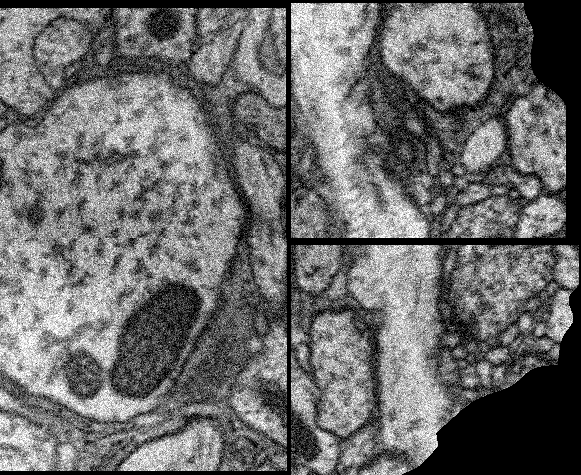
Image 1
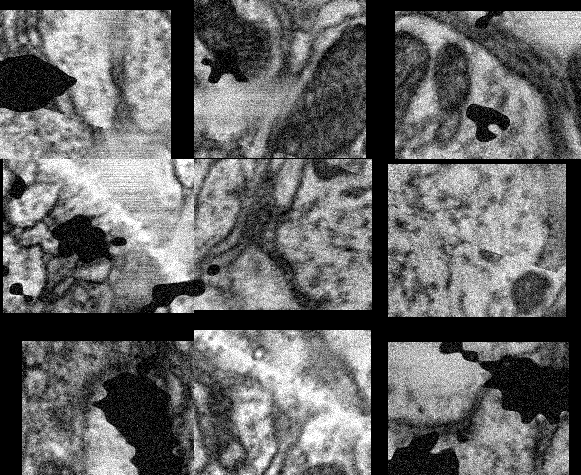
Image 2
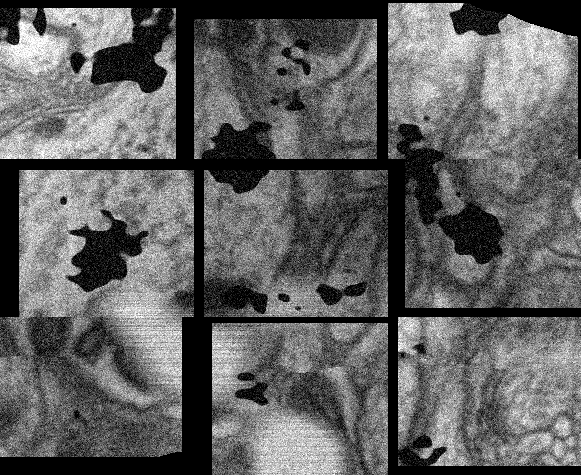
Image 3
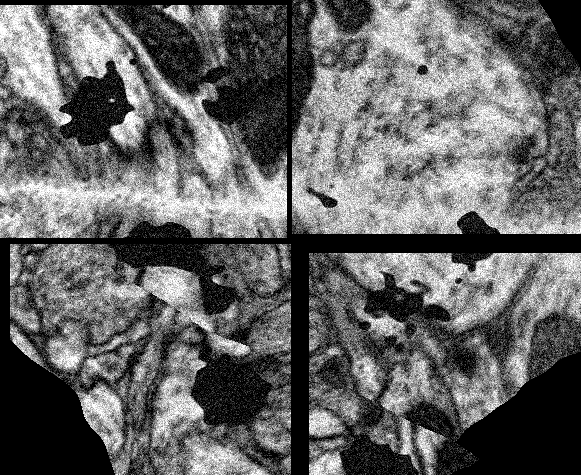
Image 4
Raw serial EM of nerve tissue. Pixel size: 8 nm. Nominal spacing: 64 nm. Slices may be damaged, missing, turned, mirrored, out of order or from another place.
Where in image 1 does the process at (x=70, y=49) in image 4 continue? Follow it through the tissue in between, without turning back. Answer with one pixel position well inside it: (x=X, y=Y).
(x=340, y=342)

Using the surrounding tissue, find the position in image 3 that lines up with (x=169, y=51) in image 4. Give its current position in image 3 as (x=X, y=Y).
(x=321, y=405)

